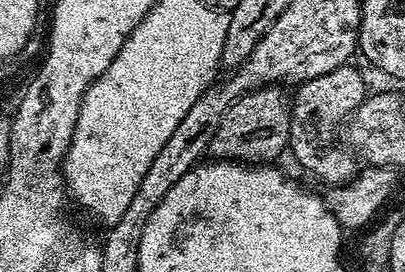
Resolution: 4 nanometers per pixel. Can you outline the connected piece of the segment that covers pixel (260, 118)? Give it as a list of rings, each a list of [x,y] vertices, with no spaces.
[[[278,87],[251,89],[238,98],[220,119],[209,152],[235,163],[274,163],[290,144],[290,109]]]

